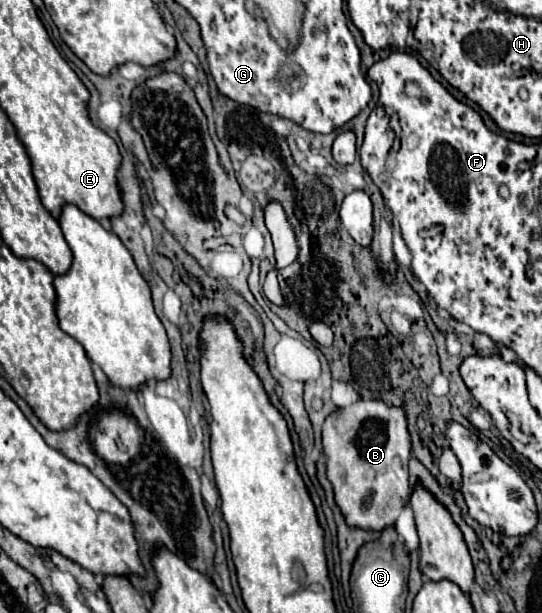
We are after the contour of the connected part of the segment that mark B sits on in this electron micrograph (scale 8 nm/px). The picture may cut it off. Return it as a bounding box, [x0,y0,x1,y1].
[322,401,410,531]

